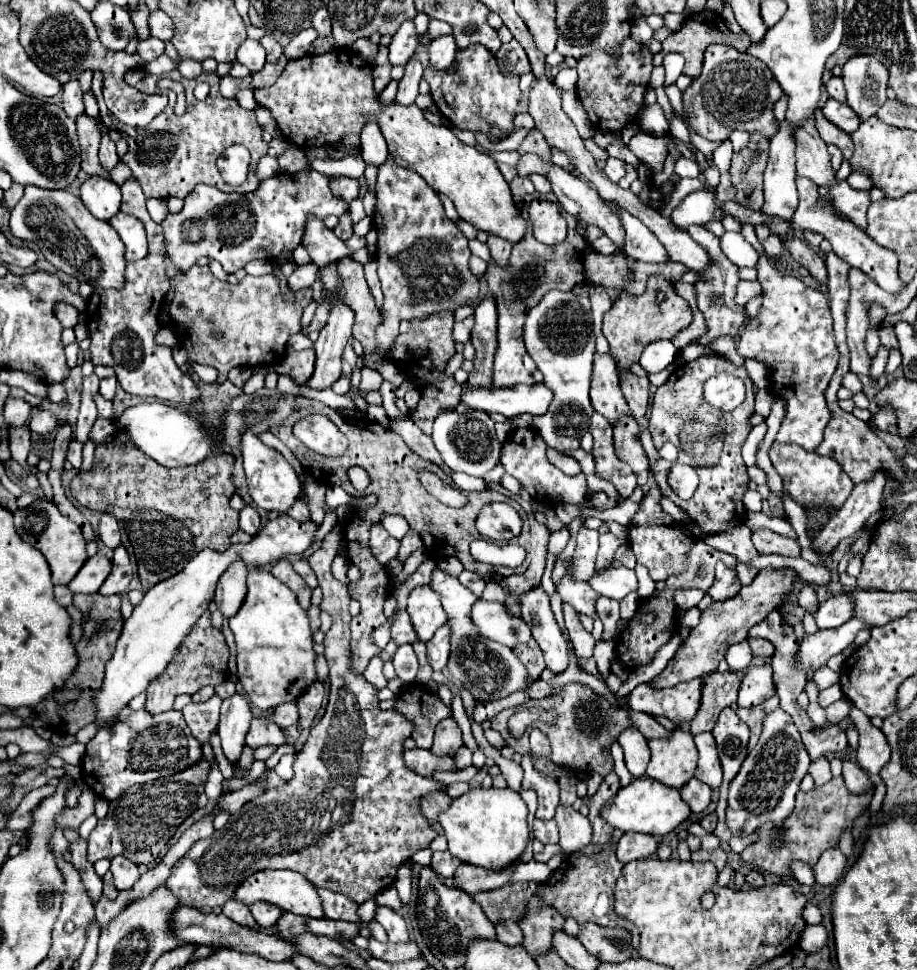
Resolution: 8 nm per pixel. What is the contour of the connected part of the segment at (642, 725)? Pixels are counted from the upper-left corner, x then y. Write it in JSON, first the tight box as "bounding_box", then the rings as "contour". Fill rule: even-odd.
{"bounding_box":[524,683,672,777],"contour":[[[568,683],[562,693],[544,697],[544,699],[530,699],[524,707],[540,707],[540,709],[552,709],[556,711],[556,723],[540,723],[540,729],[548,735],[552,745],[552,763],[566,765],[574,771],[598,771],[602,777],[612,771],[612,757],[604,755],[604,749],[610,749],[610,745],[618,739],[618,735],[628,727],[636,725],[644,737],[670,737],[672,731],[664,729],[652,715],[638,713],[638,711],[622,711],[620,707],[612,707],[604,697],[596,695],[590,687],[582,683]]]}

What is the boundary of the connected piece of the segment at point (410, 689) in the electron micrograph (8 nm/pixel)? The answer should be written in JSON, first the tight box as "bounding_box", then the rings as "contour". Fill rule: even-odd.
{"bounding_box":[394,683,452,749],"contour":[[[410,683],[404,687],[402,693],[398,693],[394,711],[406,717],[414,725],[412,739],[416,747],[422,749],[432,747],[436,725],[442,719],[452,717],[452,709],[444,705],[442,699],[434,695],[426,685],[418,685],[418,683]]]}

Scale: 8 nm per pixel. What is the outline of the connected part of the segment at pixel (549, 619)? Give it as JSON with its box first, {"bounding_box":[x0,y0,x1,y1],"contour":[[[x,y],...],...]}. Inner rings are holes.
{"bounding_box":[518,585,568,673],"contour":[[[538,585],[522,593],[518,597],[518,603],[522,609],[520,617],[530,627],[532,637],[538,641],[548,669],[554,673],[562,673],[568,665],[568,645],[554,619],[548,593],[542,589],[542,585]]]}

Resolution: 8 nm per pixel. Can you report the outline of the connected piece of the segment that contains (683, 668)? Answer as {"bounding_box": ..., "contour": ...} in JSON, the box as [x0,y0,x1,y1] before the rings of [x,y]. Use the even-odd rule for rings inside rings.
{"bounding_box":[648,569,796,689],"contour":[[[764,569],[754,577],[750,585],[744,585],[736,597],[728,601],[712,603],[708,609],[702,611],[698,627],[690,631],[688,639],[678,647],[676,655],[668,661],[666,669],[658,677],[654,677],[648,685],[654,689],[666,689],[682,681],[692,681],[704,673],[716,671],[718,663],[726,655],[726,641],[728,647],[744,641],[748,637],[748,631],[784,601],[784,595],[792,589],[794,581],[796,581],[796,573],[792,569]]]}

